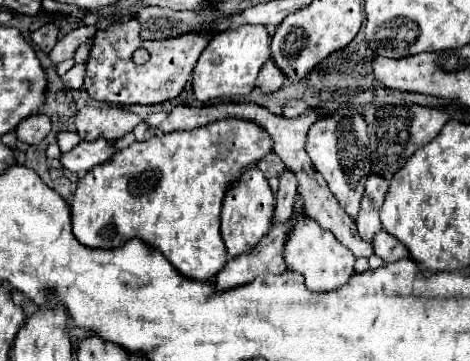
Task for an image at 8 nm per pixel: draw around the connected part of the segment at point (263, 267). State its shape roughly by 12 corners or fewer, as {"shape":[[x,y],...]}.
{"shape":[[296,217],[272,227],[250,253],[230,259],[216,293],[246,285],[258,273],[284,273],[284,237]]}

